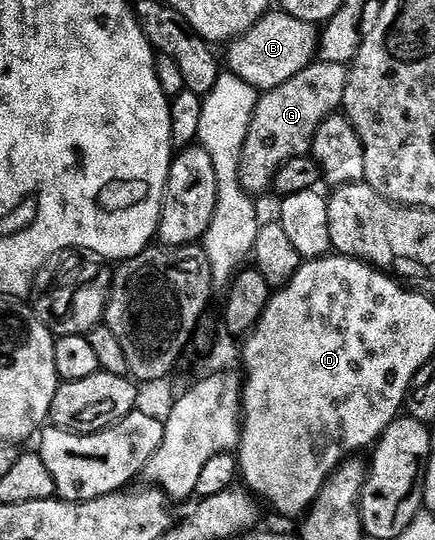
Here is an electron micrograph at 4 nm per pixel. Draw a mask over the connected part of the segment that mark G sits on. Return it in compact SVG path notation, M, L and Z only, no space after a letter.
M316 61L297 73L297 77L285 81L285 85L260 94L239 165L239 181L248 195L260 197L270 192L279 167L308 154L319 126L342 108L347 72L342 63Z

